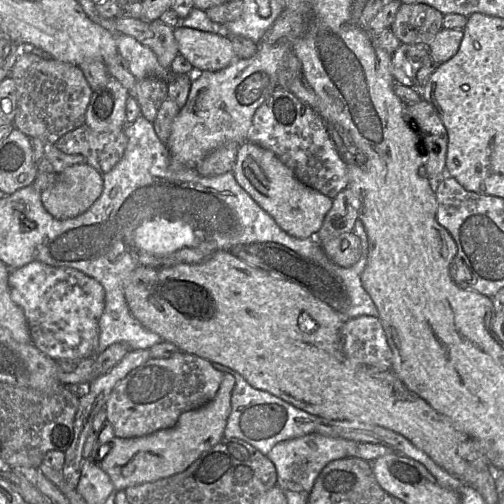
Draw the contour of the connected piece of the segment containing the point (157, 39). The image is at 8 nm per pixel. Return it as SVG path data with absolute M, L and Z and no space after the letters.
M158 20L151 22L149 29L151 36L141 43L153 50L161 66L169 70L175 57L179 55L178 45L173 35L174 28Z

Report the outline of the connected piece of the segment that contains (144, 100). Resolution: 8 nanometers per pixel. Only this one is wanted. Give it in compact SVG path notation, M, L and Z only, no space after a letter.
M156 77L137 80L136 100L141 115L149 122L154 122L162 103L168 98L168 82Z

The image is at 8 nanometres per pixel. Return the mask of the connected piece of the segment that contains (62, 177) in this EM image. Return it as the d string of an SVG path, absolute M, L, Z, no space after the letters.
M88 163L69 166L58 174L51 188L41 193L41 203L57 220L75 218L102 195L103 175Z

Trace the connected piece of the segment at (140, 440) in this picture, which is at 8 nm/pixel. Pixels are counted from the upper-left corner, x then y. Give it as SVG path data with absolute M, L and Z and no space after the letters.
M224 374L216 396L203 407L184 412L175 426L147 436L117 438L111 443L108 455L100 462L102 470L110 477L116 491L155 482L185 471L201 454L224 438L224 430L231 414L231 397L235 378Z

